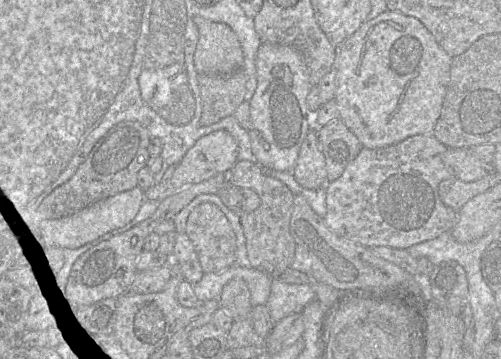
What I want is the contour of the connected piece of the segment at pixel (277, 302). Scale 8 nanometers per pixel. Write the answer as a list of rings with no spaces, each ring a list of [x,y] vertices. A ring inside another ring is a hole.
[[[273,278],[271,292],[266,303],[275,323],[293,313],[302,313],[304,308],[316,299],[311,284],[294,284]]]

